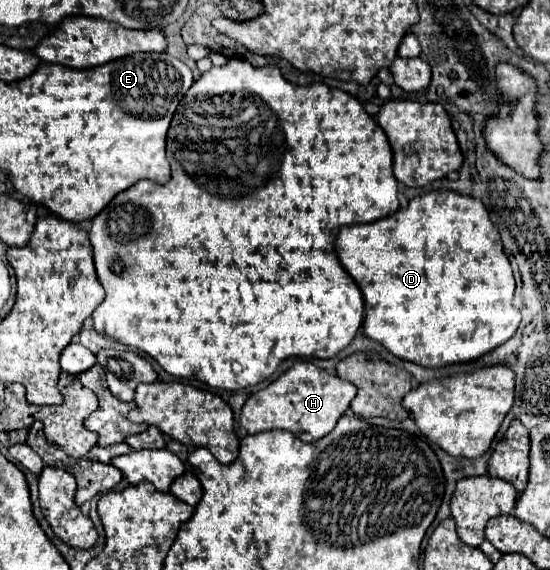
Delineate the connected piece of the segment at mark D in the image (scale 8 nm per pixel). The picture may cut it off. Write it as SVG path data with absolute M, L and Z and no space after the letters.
M438 189L432 190L421 196L414 197L406 209L398 209L394 215L384 217L380 221L374 223L366 223L366 225L344 225L338 233L336 239L336 255L342 263L342 267L348 271L348 275L356 281L356 285L362 291L364 297L364 335L380 345L384 345L392 355L404 359L404 361L412 361L420 367L430 367L430 369L438 369L438 367L446 367L452 363L468 363L468 361L476 361L482 355L494 351L496 347L500 347L502 343L506 343L518 329L520 323L520 311L514 307L512 297L514 297L514 275L512 275L512 267L508 257L504 255L502 249L502 241L500 241L500 233L498 229L492 225L490 215L486 211L486 207L482 205L480 199L474 197L466 197L460 193L454 193L451 190Z

